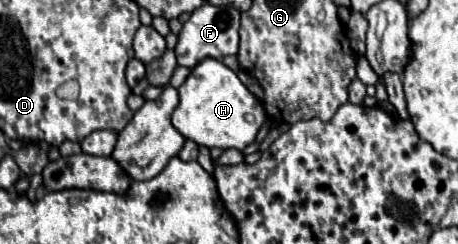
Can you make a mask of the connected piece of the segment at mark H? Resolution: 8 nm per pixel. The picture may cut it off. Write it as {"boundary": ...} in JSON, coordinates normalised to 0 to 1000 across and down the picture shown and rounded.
{"boundary":[[[452,234],[421,275],[408,332],[391,357],[391,430],[378,455],[373,496],[404,570],[426,578],[430,594],[531,619],[557,578],[579,504],[579,447],[526,340],[513,291],[491,275],[483,250]]]}

